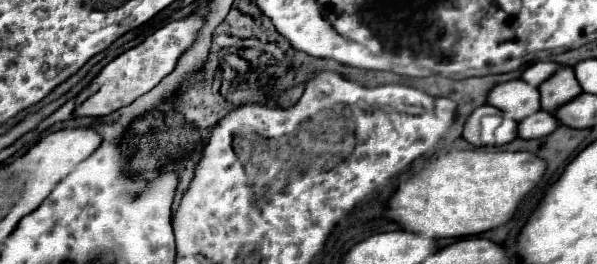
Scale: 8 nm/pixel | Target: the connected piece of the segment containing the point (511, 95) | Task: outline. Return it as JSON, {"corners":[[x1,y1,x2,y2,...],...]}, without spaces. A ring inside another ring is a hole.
{"corners":[[522,79,498,83,490,89,488,105,498,107,514,121,522,121,540,109,540,93]]}

